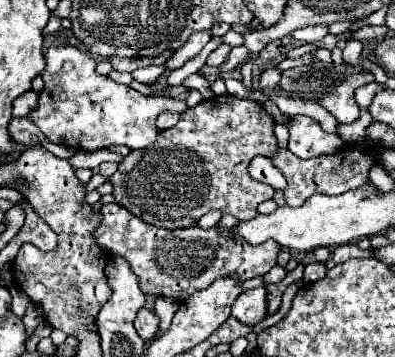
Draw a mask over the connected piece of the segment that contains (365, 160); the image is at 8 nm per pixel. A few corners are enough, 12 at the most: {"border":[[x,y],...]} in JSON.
{"border":[[349,144],[333,156],[295,162],[279,150],[285,202],[337,196],[369,184],[371,150]]}

